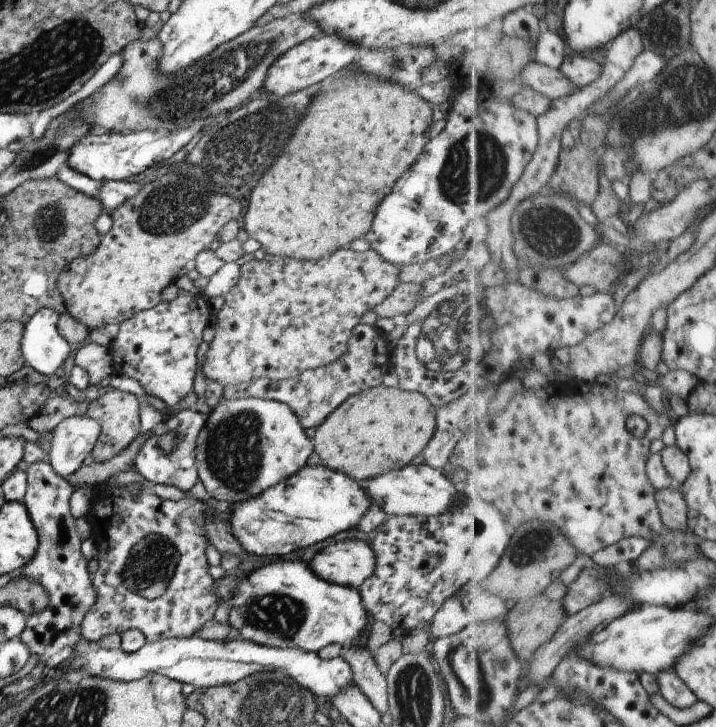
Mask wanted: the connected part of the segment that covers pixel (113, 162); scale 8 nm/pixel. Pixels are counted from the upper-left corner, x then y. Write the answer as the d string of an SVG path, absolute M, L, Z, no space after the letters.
M194 120L184 128L176 130L140 130L140 132L113 133L102 135L88 134L82 140L76 142L70 152L66 164L80 174L89 176L97 181L125 181L132 176L138 176L146 168L172 158L182 146L186 146L199 132L204 123L202 120Z

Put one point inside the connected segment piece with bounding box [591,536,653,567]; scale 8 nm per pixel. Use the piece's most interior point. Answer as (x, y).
(629, 550)

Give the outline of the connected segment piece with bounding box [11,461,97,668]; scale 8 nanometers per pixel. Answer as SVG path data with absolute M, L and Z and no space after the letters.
M48 462L30 463L24 506L38 532L38 550L28 564L11 572L11 578L28 578L48 592L48 608L42 612L27 612L26 628L19 636L31 655L36 655L46 667L61 668L72 659L74 648L83 638L80 634L82 622L96 602L96 591L88 572L88 561L84 558L75 519L70 513L70 496L75 491L67 479L56 474Z

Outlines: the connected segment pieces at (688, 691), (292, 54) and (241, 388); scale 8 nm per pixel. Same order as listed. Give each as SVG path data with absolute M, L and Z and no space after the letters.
M676 669L664 670L658 674L661 693L666 700L680 709L687 709L698 704L700 697L693 688L676 672Z
M320 34L318 37L305 40L289 48L272 63L264 78L264 91L268 94L276 94L276 96L300 92L309 86L321 83L329 76L334 76L338 71L346 70L354 62L354 56L361 50L366 51L356 44L350 44L338 34L334 36Z
M358 324L354 328L346 352L330 364L314 370L306 370L300 376L288 380L270 380L256 378L250 382L225 386L223 398L236 400L238 398L262 398L278 400L292 408L304 429L317 429L331 412L334 412L349 396L383 385L382 376L391 370L388 360L388 339L386 334L375 326Z

